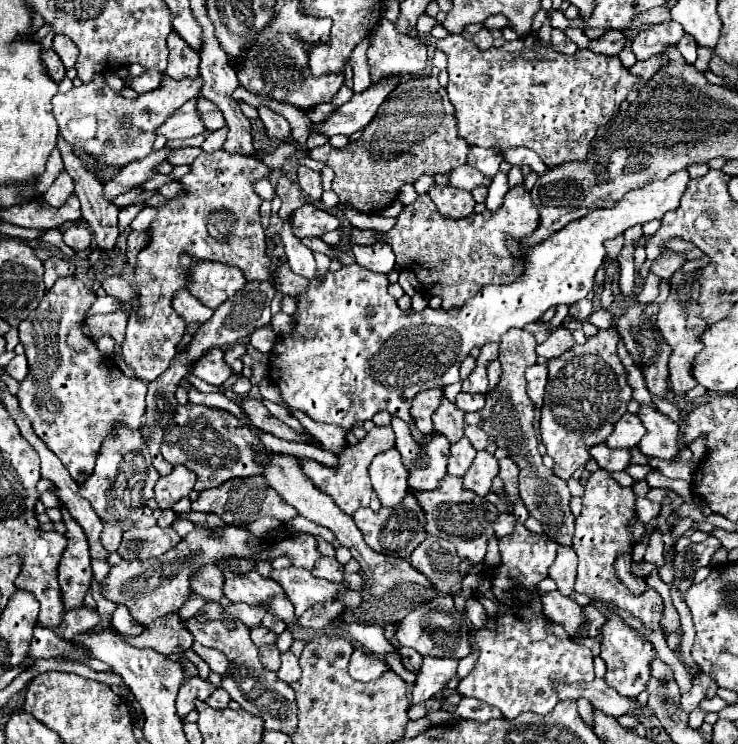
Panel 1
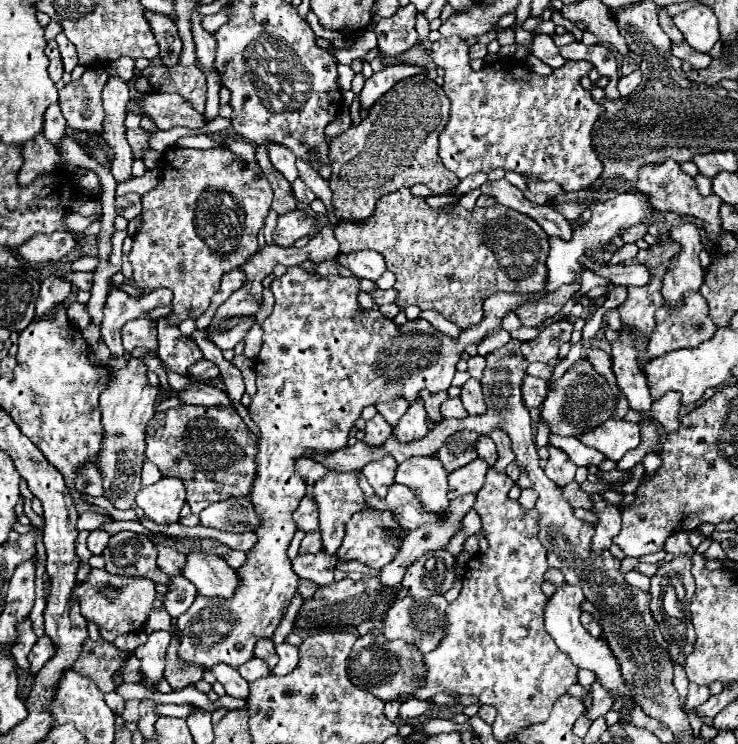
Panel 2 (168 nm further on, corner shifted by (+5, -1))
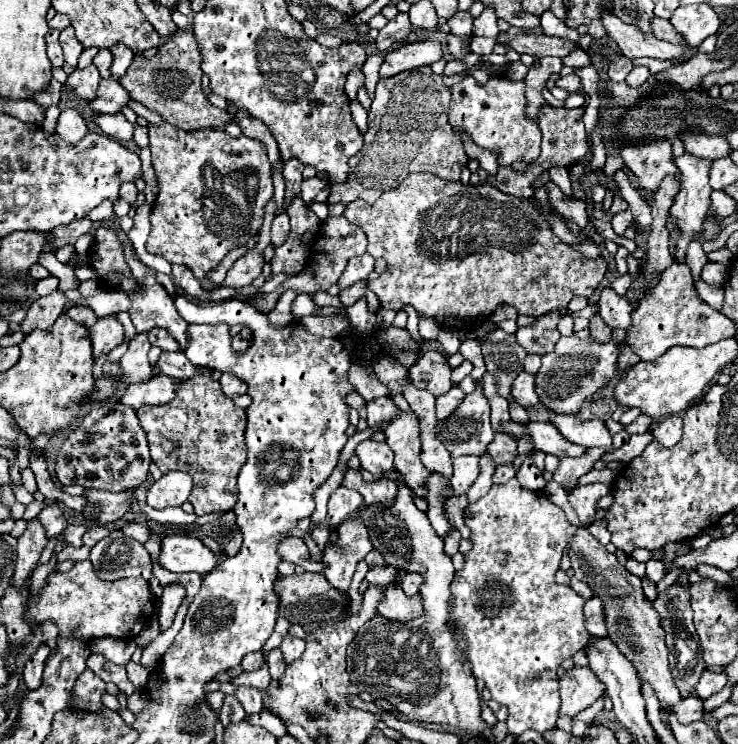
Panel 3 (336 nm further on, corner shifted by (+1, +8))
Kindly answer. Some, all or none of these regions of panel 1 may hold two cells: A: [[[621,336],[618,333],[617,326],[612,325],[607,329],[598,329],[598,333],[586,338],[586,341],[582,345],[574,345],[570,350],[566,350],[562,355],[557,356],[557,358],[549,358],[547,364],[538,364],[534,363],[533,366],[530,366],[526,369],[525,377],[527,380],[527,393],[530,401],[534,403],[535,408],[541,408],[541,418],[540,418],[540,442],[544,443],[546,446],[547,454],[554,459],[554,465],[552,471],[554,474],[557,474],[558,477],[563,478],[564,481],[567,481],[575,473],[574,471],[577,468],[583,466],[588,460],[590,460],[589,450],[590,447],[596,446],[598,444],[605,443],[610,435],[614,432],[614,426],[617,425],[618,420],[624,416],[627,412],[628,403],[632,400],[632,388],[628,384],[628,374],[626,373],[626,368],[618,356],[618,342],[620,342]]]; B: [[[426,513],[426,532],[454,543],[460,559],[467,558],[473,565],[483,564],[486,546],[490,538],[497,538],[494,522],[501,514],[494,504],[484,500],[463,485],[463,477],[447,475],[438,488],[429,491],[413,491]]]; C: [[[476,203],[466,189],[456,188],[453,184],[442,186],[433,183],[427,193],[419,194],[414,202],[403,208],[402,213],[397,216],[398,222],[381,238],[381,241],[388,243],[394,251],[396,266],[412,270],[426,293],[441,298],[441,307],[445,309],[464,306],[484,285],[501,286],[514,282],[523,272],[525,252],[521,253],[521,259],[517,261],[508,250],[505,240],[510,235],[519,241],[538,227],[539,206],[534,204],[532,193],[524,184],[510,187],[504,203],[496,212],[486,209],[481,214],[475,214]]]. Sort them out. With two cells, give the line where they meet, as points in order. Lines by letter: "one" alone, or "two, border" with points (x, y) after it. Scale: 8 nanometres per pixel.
A: two, border (545, 364), (548, 374), (541, 407)
B: one
C: two, border (427, 192), (427, 195), (443, 216), (458, 218), (473, 213)

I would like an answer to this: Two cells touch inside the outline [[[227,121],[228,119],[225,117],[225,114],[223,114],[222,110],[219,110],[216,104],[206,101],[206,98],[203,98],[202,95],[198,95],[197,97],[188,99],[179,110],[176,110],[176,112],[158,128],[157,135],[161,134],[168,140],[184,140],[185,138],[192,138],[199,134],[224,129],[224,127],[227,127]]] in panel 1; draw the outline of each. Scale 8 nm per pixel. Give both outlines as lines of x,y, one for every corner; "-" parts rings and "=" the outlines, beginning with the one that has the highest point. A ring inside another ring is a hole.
198,95
198,107
201,109
202,118
206,125
207,133
218,131
227,127
228,119
213,102
206,101
202,95
=
198,97
188,99
157,130
157,135
161,134
168,140
184,140
204,133
207,129
198,107

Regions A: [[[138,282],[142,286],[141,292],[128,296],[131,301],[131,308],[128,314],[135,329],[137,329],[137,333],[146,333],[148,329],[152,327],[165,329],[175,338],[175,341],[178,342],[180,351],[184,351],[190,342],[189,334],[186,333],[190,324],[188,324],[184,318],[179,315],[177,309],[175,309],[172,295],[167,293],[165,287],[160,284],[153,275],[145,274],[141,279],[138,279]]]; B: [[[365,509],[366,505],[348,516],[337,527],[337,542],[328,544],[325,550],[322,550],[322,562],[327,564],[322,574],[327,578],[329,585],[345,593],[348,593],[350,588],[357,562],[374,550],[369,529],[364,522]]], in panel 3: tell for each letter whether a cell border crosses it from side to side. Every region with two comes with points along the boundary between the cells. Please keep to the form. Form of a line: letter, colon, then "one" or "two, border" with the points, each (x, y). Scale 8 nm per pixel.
A: one
B: one

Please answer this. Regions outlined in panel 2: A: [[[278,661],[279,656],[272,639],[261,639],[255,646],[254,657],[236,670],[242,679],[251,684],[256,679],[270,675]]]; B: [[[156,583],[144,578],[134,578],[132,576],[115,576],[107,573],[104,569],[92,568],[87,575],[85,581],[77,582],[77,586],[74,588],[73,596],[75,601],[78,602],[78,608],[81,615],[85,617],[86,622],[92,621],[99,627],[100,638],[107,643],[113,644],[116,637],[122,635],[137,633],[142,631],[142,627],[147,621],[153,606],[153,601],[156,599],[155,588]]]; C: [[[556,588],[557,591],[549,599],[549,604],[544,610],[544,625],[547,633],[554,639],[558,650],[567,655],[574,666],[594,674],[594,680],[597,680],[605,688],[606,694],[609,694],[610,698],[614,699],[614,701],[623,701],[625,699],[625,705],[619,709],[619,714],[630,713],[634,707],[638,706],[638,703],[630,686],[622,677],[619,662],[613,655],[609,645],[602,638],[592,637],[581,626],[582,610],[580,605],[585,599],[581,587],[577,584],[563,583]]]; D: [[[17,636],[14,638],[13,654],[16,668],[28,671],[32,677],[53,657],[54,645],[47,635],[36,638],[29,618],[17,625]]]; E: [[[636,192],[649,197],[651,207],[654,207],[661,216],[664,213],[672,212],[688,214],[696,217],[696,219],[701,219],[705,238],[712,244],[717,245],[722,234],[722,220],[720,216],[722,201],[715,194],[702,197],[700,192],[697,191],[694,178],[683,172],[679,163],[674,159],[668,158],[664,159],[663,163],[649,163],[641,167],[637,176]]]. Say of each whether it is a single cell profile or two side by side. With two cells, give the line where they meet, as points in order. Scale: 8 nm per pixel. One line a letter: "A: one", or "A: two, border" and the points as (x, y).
A: two, border (254, 657), (257, 656), (271, 670)
B: one
C: one
D: two, border (37, 639), (28, 652), (28, 671)
E: one

